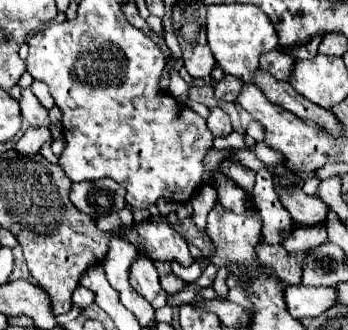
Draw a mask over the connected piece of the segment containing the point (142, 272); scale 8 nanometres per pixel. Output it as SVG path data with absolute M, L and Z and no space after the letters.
M137 257L129 267L129 283L131 287L141 293L155 309L167 303L167 293L159 285L159 275L147 257Z

